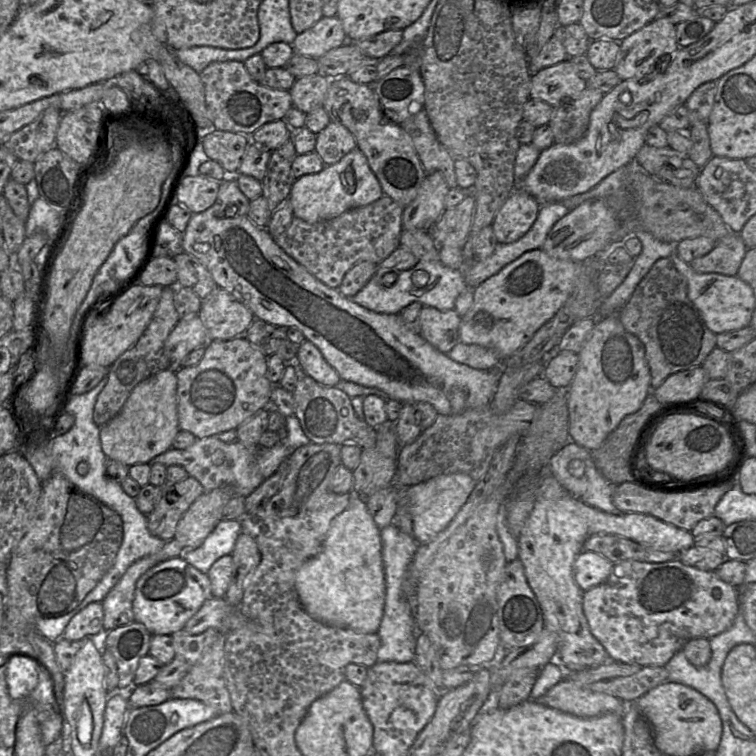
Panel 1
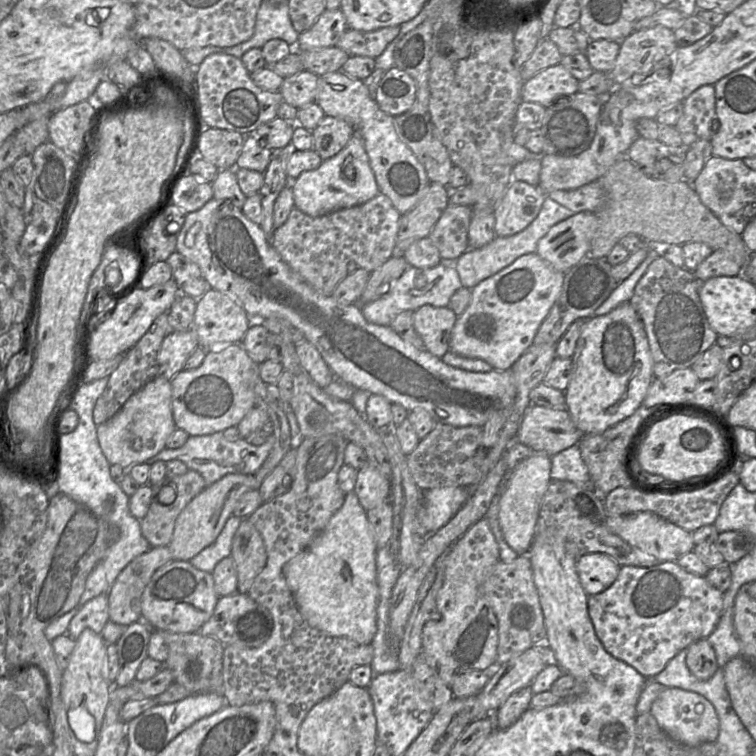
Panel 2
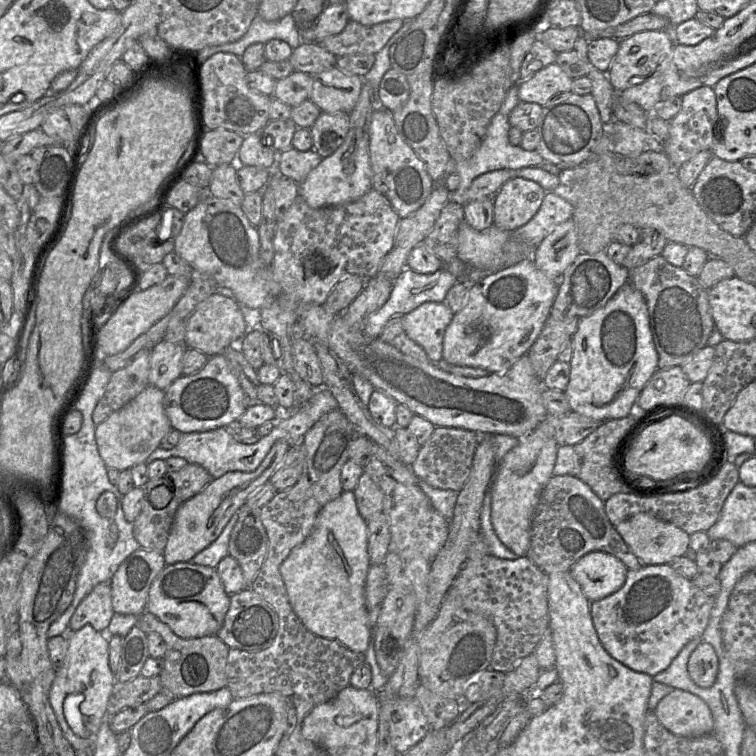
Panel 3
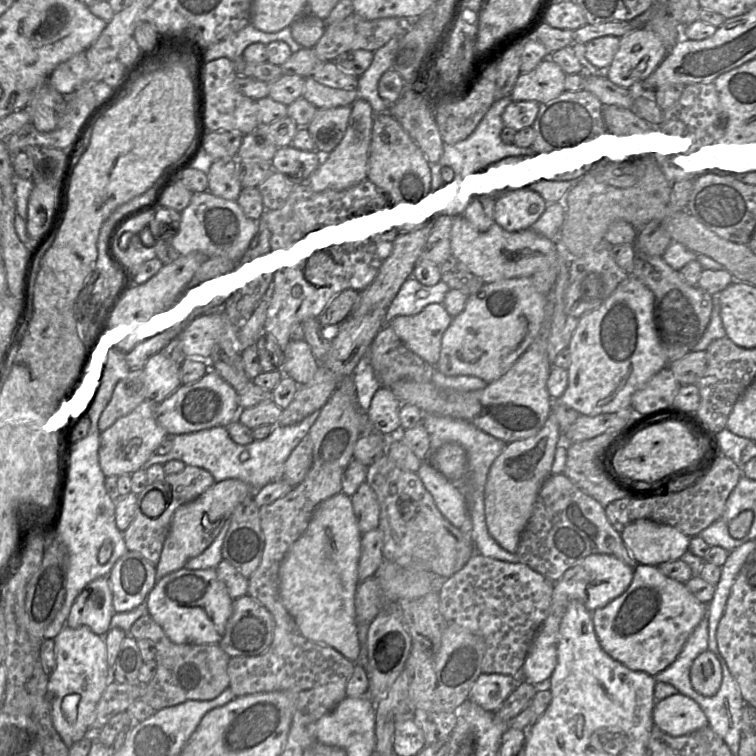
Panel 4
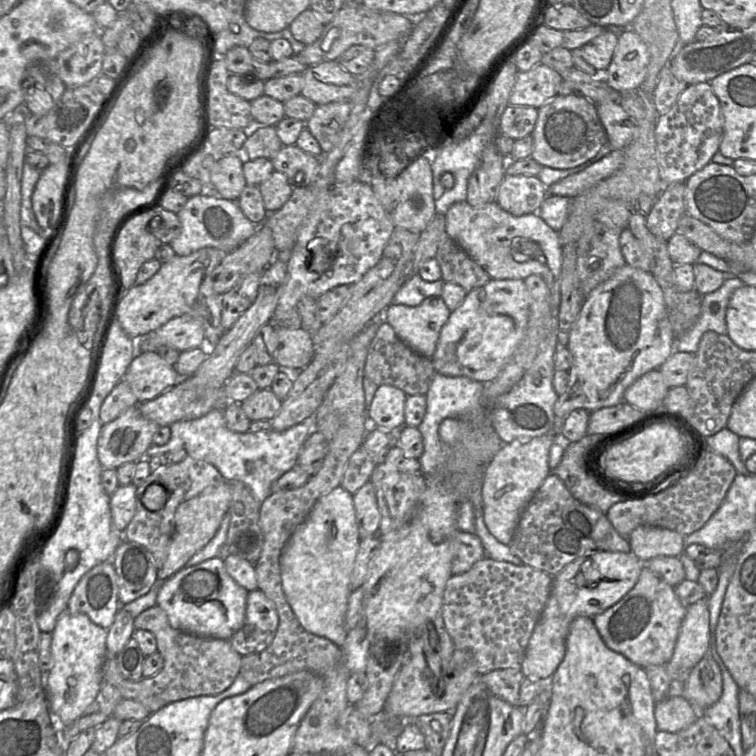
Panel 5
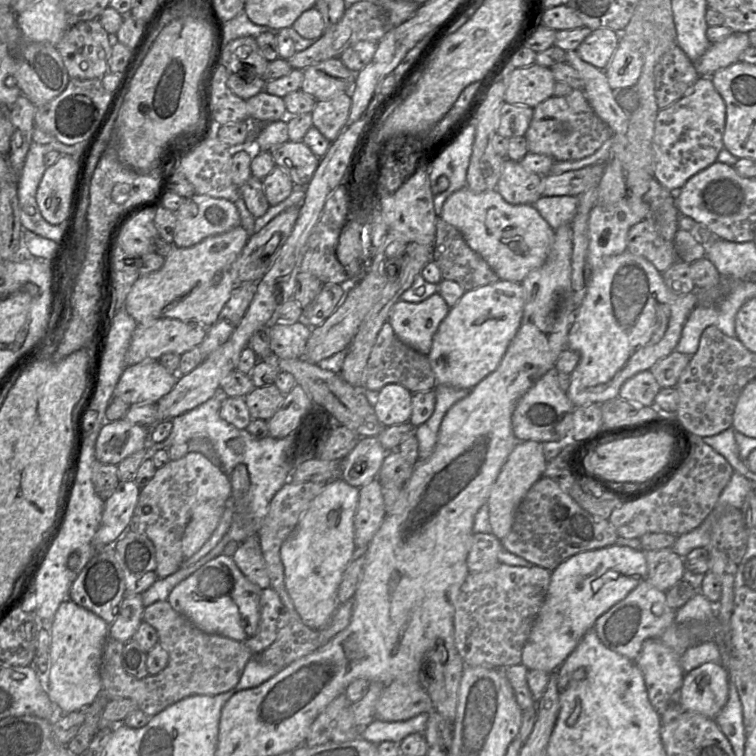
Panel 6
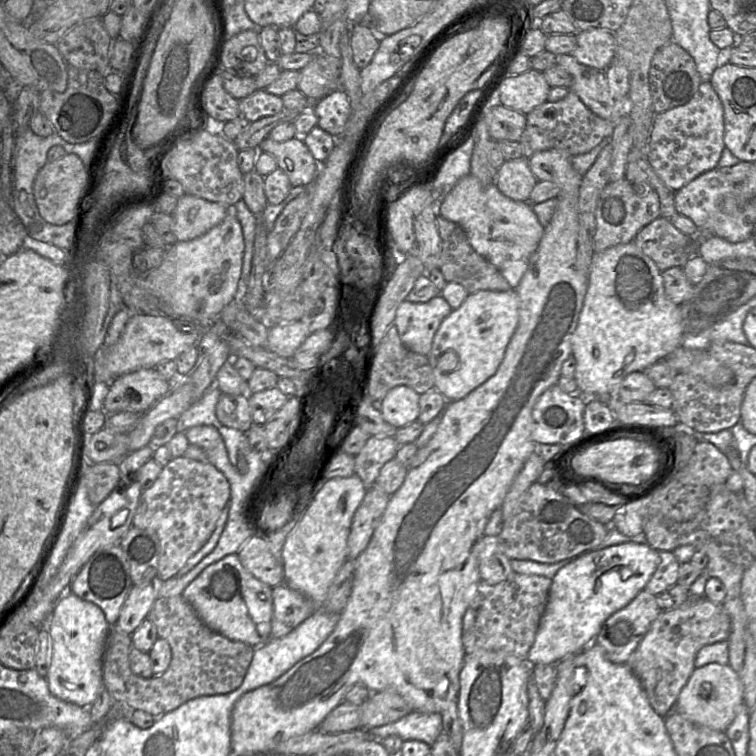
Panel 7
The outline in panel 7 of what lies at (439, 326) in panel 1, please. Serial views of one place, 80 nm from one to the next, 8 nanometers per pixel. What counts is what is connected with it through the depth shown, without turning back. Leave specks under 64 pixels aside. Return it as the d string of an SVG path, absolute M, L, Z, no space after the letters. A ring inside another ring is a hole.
M441 294L424 303L404 300L396 310L393 325L409 350L427 356L436 331L451 311Z

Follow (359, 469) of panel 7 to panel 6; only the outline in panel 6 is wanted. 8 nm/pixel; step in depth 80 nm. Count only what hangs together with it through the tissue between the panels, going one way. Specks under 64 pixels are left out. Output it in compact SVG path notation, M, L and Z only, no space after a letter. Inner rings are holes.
M376 436L361 437L352 451L341 461L340 477L360 488L376 479L387 451Z

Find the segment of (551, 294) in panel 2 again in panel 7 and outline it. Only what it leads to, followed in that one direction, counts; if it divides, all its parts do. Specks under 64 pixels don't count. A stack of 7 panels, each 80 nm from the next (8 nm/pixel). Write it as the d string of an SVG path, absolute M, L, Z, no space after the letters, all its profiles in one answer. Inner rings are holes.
M515 289L509 291L480 290L469 294L463 303L451 311L436 331L432 348L427 355L434 375L434 388L447 401L460 400L493 376L505 355L506 348L517 328L519 298Z

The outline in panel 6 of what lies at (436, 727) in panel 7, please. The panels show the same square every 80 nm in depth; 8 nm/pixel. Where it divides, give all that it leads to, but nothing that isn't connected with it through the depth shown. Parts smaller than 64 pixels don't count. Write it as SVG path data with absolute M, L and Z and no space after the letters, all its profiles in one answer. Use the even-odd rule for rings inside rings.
M421 713L409 720L387 722L373 720L363 729L358 729L359 736L374 744L391 741L399 744L406 736L419 733L424 734L429 713Z

